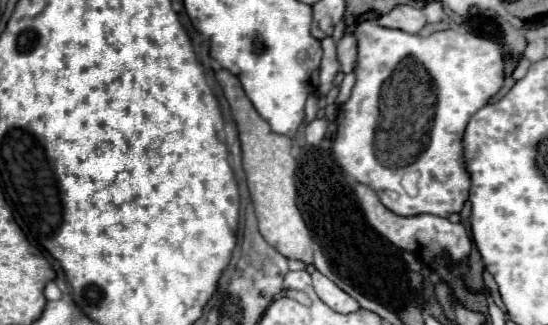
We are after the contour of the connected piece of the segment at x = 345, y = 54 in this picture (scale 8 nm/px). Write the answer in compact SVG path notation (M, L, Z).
M347 33L339 43L337 43L337 53L339 53L339 63L343 73L351 73L357 65L357 39Z

